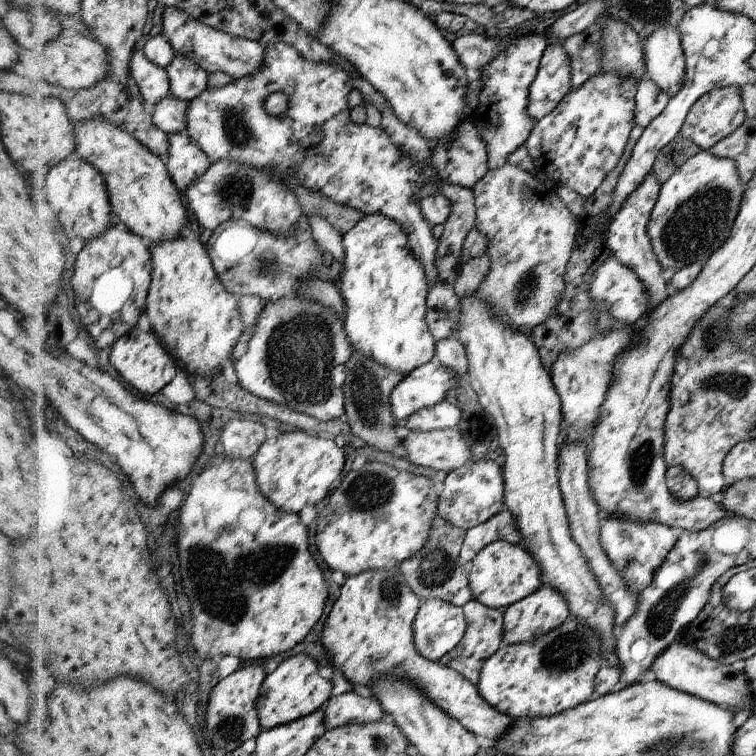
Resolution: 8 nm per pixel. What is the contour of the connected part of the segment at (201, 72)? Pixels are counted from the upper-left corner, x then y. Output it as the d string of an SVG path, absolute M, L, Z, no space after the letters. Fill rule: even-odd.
M177 56L167 68L171 78L171 92L191 103L209 90L211 72L190 57Z

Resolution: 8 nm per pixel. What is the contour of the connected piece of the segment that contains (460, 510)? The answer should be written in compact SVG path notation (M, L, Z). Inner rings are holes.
M478 458L463 464L460 468L451 470L441 477L444 490L442 490L440 496L437 514L452 526L467 531L485 523L504 510L504 468L498 465L496 461Z

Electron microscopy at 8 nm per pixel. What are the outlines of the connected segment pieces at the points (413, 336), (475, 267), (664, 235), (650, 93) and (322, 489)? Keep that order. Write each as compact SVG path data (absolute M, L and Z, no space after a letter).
M365 215L353 229L343 235L345 262L338 281L345 300L344 331L353 349L374 358L378 364L406 376L423 364L434 361L436 340L426 324L429 286L421 261L409 247L409 237L397 221L382 215Z
M486 254L463 260L459 266L454 292L460 299L469 297L480 286L490 268L490 259Z
M707 150L687 159L663 183L656 204L652 209L647 235L653 245L653 251L661 267L680 271L681 268L695 262L705 264L709 256L714 254L726 238L732 234L744 191L741 190L741 176L737 164L730 159L712 156Z
M642 78L637 94L637 123L645 129L666 108L668 96L650 78Z
M297 430L268 438L253 463L260 490L284 512L299 513L306 504L315 506L328 496L334 480L342 476L344 456L344 450L332 440Z

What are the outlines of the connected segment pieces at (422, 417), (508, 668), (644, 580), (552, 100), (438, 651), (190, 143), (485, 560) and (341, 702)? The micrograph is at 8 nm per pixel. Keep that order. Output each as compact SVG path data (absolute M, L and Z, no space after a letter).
M445 399L438 404L423 408L414 412L406 420L406 428L411 431L430 432L445 428L456 428L461 421L461 411L459 408Z
M570 615L548 635L500 647L484 661L476 686L489 705L514 719L560 714L594 697L597 672L605 660L599 644L595 632Z
M606 515L601 527L600 541L608 560L625 579L627 588L633 593L641 593L653 582L656 572L672 552L677 539L669 525L657 522L632 523Z
M560 41L549 43L541 58L540 72L530 86L530 116L538 122L554 110L571 91L571 58Z
M440 599L427 600L414 626L417 651L429 661L439 661L461 642L467 626L462 607Z
M188 131L170 136L172 146L167 164L174 182L185 195L213 167L213 162Z
M496 541L484 547L469 564L469 587L472 598L484 607L504 610L536 592L544 582L536 558L520 544Z
M354 691L331 697L323 711L327 729L376 722L384 712L374 697L364 698Z

